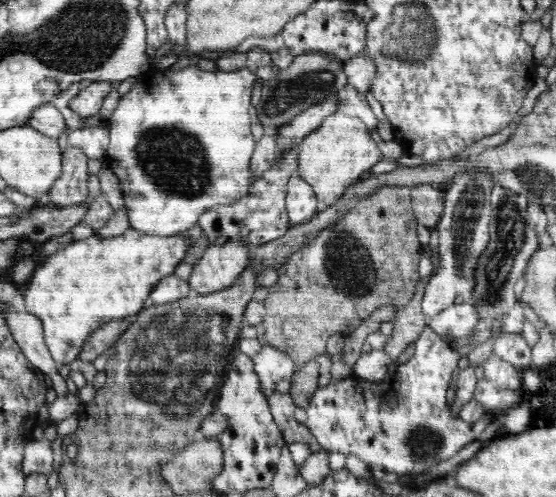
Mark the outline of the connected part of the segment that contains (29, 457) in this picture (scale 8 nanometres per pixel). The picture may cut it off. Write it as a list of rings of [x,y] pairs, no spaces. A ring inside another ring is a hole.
[[[49,434],[43,439],[31,441],[24,448],[22,471],[27,477],[33,474],[49,475],[53,470],[53,446]]]

